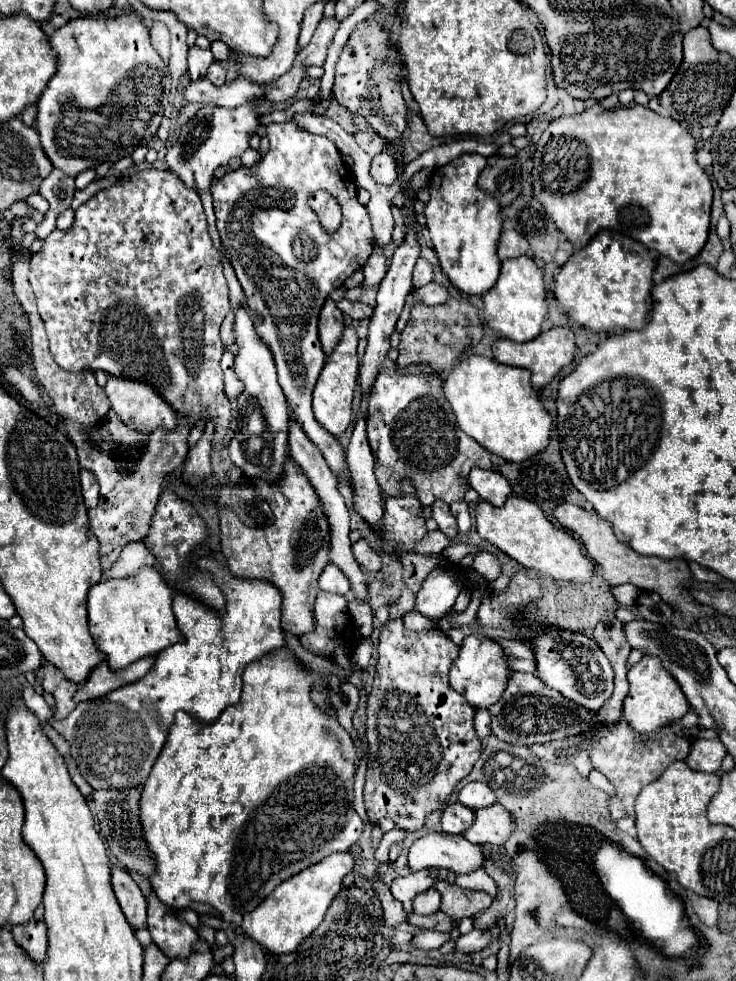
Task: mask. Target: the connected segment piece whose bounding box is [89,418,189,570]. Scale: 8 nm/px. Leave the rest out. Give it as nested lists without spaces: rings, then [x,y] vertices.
[[[179,420],[175,432],[167,430],[155,430],[149,438],[147,452],[141,458],[141,464],[133,476],[127,476],[125,480],[117,482],[117,488],[109,492],[109,496],[101,496],[95,510],[89,510],[89,528],[99,540],[99,554],[101,554],[101,566],[103,570],[109,570],[115,560],[119,558],[119,552],[129,542],[139,542],[147,536],[151,516],[157,506],[157,498],[161,494],[161,482],[167,474],[171,474],[177,466],[183,464],[187,456],[187,434],[189,434],[189,420]]]

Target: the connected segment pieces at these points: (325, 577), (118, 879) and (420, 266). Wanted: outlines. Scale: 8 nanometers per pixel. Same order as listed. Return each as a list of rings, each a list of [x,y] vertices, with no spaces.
[[[327,564],[325,570],[319,576],[319,588],[325,592],[335,592],[335,594],[347,594],[351,590],[351,584],[347,580],[347,576],[335,566],[335,564]]]
[[[111,866],[111,884],[127,922],[135,930],[143,928],[147,924],[147,902],[137,882],[129,876],[127,870]]]
[[[419,258],[415,264],[415,270],[413,270],[413,286],[421,288],[421,286],[429,284],[431,280],[433,280],[433,266],[425,258]]]

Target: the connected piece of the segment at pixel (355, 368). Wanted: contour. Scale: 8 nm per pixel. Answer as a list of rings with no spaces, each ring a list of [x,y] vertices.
[[[345,328],[341,342],[337,344],[337,348],[333,350],[333,354],[327,358],[327,364],[317,380],[317,386],[313,390],[313,412],[317,422],[329,430],[333,436],[341,436],[353,414],[351,414],[351,406],[353,406],[353,394],[355,394],[355,386],[357,386],[357,376],[359,376],[359,358],[357,358],[357,334],[353,328]]]

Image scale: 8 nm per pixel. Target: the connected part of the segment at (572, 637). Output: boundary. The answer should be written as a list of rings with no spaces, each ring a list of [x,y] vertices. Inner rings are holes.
[[[541,628],[529,644],[537,656],[537,676],[565,698],[589,710],[599,710],[613,694],[613,666],[595,640],[559,628]]]

